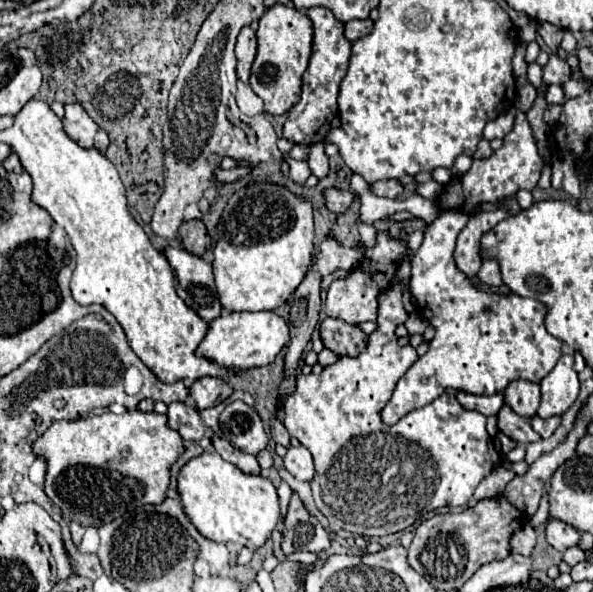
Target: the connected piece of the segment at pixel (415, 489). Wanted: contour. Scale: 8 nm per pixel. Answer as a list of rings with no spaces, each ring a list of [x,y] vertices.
[[[393,283],[379,295],[379,329],[369,335],[367,349],[355,359],[341,357],[319,375],[299,375],[297,389],[285,403],[283,423],[287,431],[311,451],[315,461],[317,477],[311,483],[315,505],[329,519],[331,527],[347,529],[363,537],[403,531],[437,507],[467,505],[479,481],[499,463],[493,439],[485,431],[485,415],[463,409],[453,395],[437,397],[437,401],[407,413],[391,427],[381,421],[381,411],[391,399],[395,383],[405,375],[411,363],[417,361],[417,351],[411,345],[397,345],[395,327],[405,321],[407,311],[401,303],[401,289],[399,283]]]

